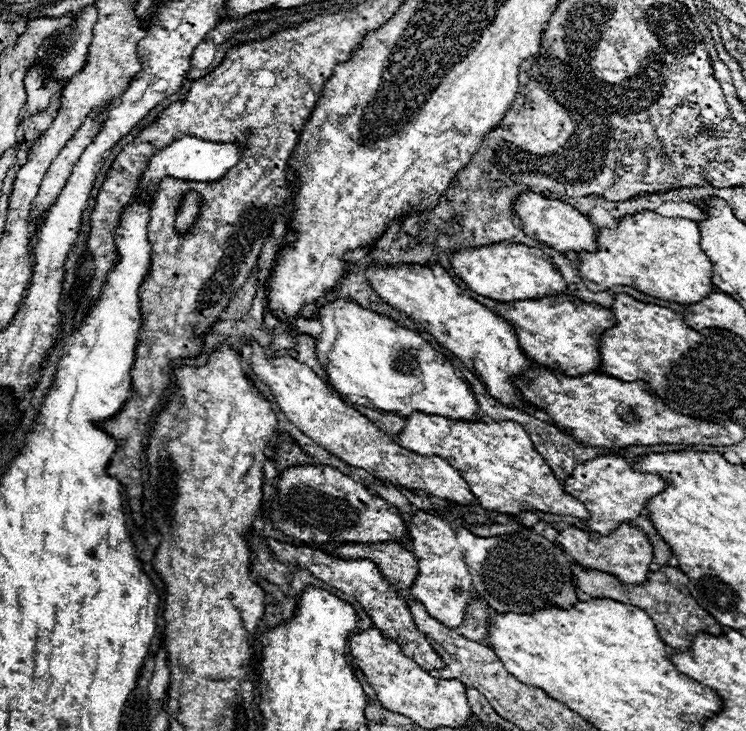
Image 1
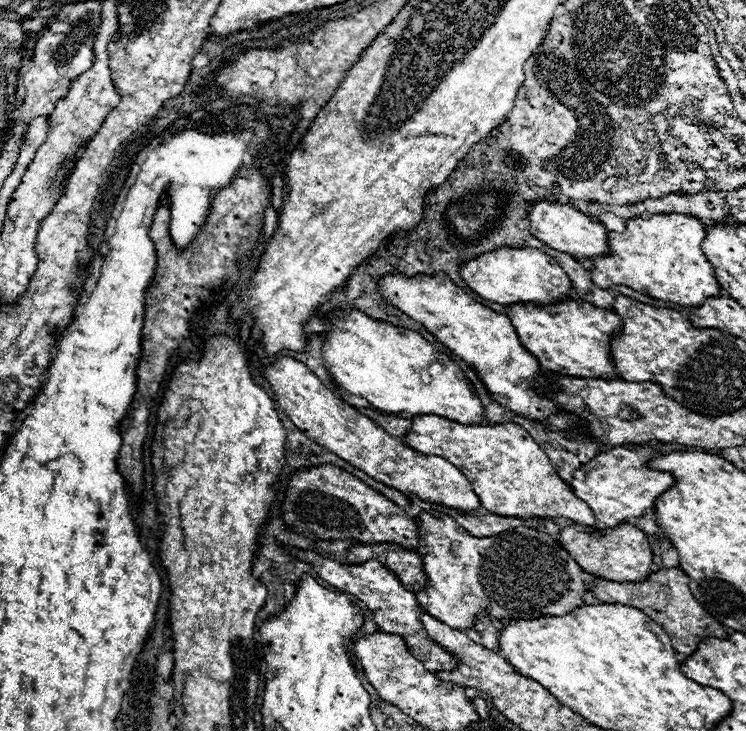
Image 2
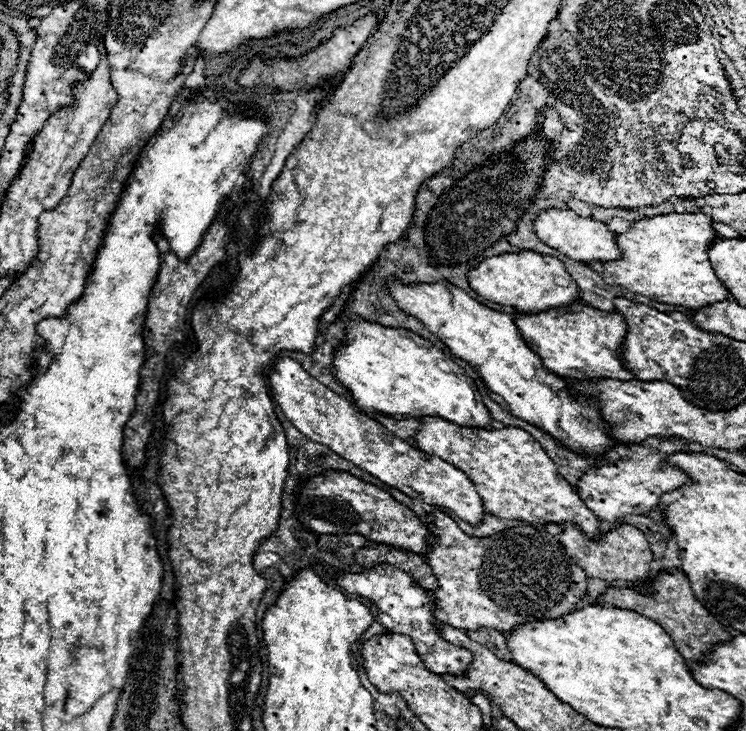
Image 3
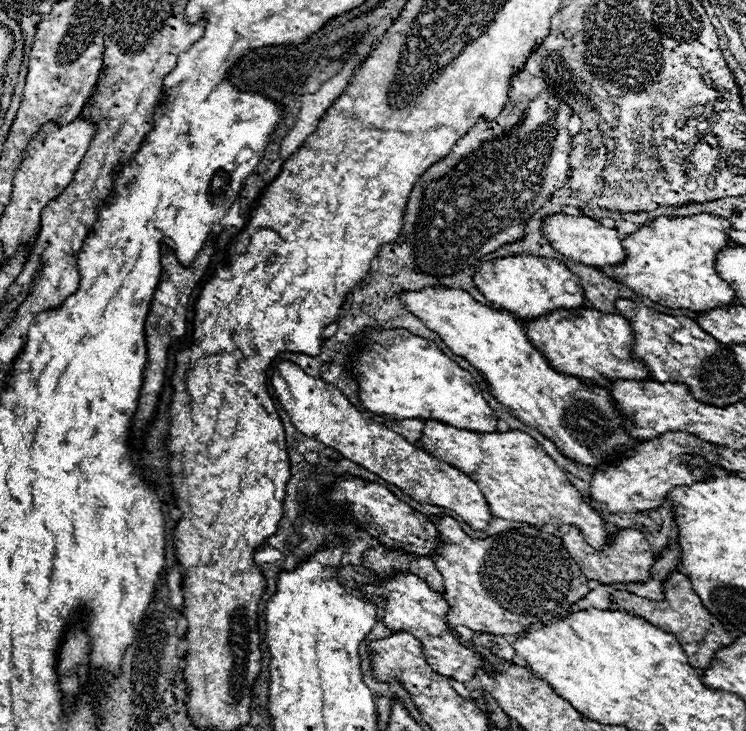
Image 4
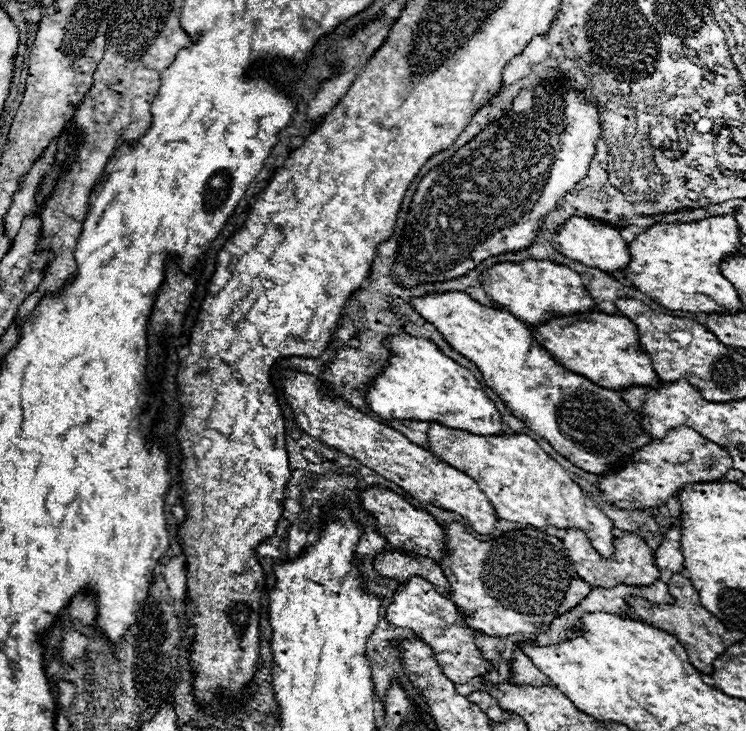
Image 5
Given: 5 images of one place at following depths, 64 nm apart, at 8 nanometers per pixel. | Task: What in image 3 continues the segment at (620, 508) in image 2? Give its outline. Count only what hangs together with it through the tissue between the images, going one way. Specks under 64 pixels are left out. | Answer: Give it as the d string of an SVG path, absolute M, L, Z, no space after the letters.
M650 438L642 442L642 450L630 450L626 446L616 446L608 450L600 460L592 464L592 468L580 476L576 490L580 496L584 496L586 506L594 512L594 516L600 522L616 522L618 518L626 514L646 514L654 506L658 506L660 496L668 490L674 490L682 484L688 484L688 476L680 468L664 466L662 460L674 452L686 452L688 442L686 440L674 440L674 438Z

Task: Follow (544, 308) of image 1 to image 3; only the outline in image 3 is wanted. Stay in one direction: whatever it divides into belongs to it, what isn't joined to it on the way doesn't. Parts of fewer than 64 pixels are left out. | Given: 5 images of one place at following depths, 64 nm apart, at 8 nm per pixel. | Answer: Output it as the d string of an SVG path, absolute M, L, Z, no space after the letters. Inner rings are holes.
M572 302L568 306L550 308L538 314L524 314L514 310L512 320L520 328L520 336L528 344L528 348L532 348L540 356L544 368L562 378L634 378L634 374L622 366L620 346L626 336L626 322L616 312L604 312L588 304ZM576 308L582 310L578 312Z

